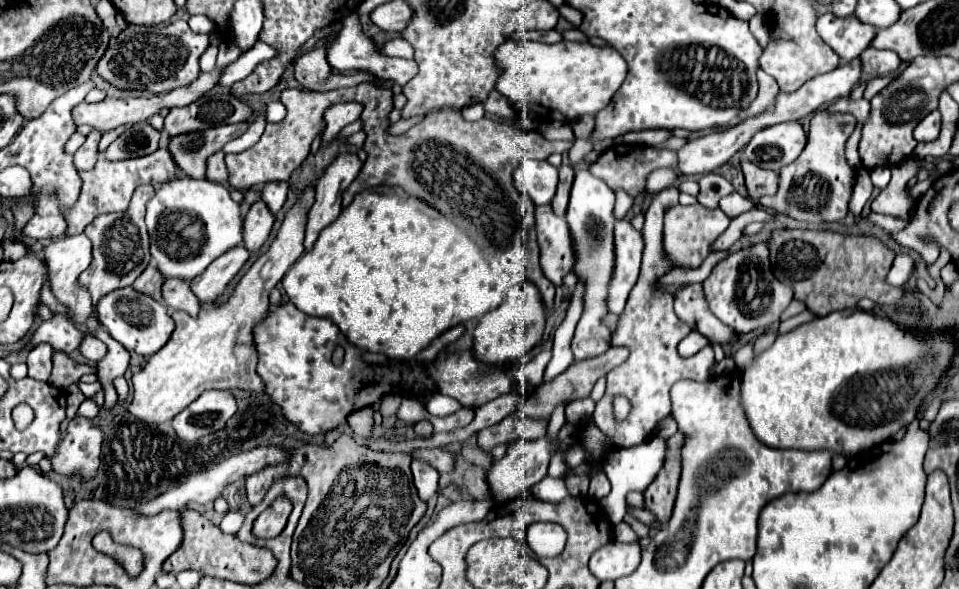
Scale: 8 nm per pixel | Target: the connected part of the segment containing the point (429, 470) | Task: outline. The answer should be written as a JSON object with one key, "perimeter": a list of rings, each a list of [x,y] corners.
{"perimeter":[[[415,459],[411,463],[411,471],[413,471],[413,483],[417,487],[417,493],[423,501],[429,501],[435,493],[437,493],[437,485],[439,485],[439,471],[435,467],[431,467],[425,461]]]}

